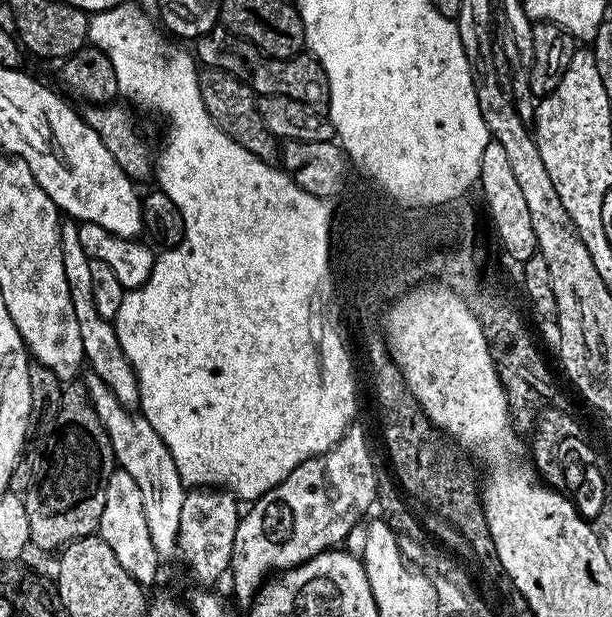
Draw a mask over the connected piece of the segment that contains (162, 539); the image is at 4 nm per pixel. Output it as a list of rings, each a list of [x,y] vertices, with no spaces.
[[[90,376],[84,382],[91,395],[91,403],[95,407],[95,415],[103,423],[107,435],[111,439],[111,447],[116,464],[139,486],[139,495],[143,495],[143,515],[147,515],[147,531],[151,531],[151,543],[155,543],[155,551],[163,559],[169,559],[177,553],[177,536],[179,535],[179,511],[183,511],[183,499],[187,486],[179,479],[179,471],[175,471],[175,461],[171,453],[155,435],[155,427],[147,423],[147,419],[134,410],[123,407],[115,395],[111,395],[111,387],[103,383],[103,379]]]

